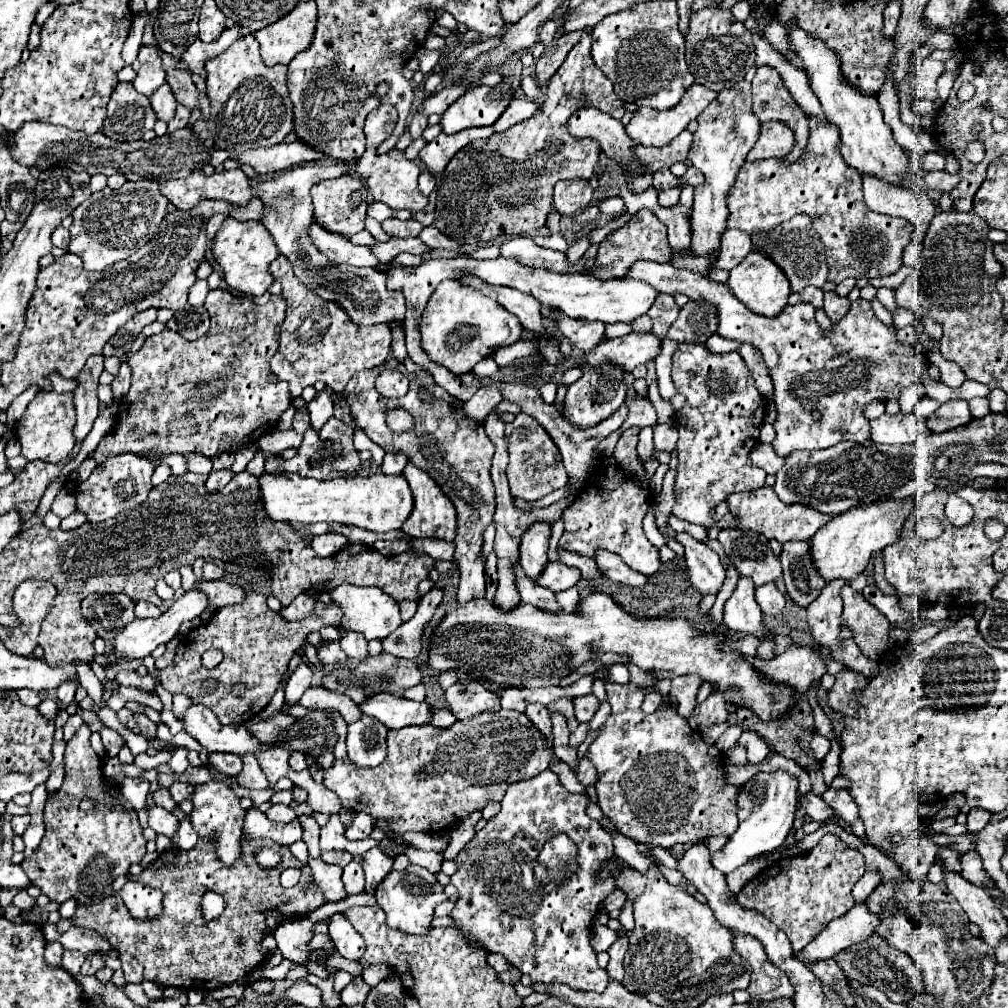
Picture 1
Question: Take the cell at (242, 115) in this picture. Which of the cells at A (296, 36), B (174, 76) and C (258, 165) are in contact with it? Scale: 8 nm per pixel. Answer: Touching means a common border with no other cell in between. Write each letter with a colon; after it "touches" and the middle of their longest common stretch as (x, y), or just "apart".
A: touches (261, 57)
B: touches (210, 108)
C: touches (257, 147)

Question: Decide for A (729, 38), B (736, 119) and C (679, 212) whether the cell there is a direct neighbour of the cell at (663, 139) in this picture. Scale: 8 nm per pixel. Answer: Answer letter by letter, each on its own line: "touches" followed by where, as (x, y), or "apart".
A: touches (705, 86)
B: touches (706, 106)
C: apart

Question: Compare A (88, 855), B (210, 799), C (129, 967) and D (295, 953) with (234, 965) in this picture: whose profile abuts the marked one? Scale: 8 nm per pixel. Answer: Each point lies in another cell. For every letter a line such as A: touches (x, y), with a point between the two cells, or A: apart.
A: touches (97, 899)
B: touches (217, 856)
C: touches (136, 961)
D: touches (286, 920)

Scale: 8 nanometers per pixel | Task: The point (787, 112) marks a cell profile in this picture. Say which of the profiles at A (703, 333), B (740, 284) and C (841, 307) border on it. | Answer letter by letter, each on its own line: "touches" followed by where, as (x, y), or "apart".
A: apart
B: apart
C: apart

